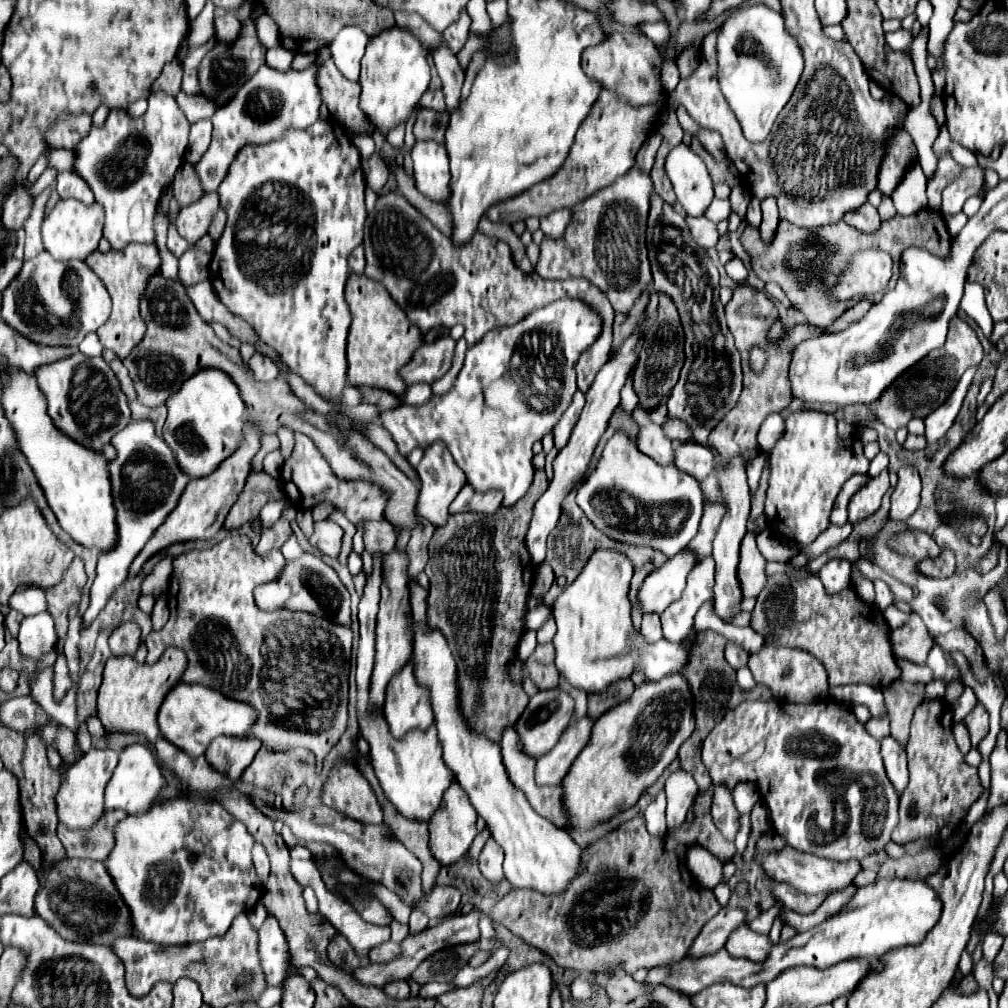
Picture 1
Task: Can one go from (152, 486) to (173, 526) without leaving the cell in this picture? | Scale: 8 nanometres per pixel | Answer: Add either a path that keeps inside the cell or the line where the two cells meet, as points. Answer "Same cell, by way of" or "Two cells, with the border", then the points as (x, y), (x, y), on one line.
Two cells, with the border (133, 563), (139, 552), (146, 547), (146, 543), (154, 535), (155, 530), (162, 527), (167, 516), (177, 507), (184, 489), (192, 479)

